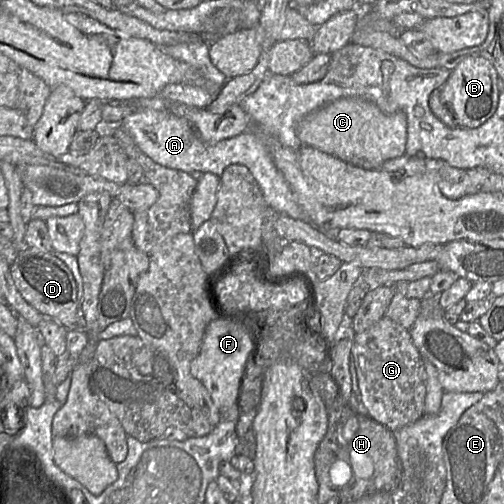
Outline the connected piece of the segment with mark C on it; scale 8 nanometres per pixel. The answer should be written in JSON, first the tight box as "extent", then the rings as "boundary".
{"extent":[296,97,407,170],"boundary":[[[347,97],[303,117],[296,126],[296,134],[302,145],[319,149],[365,170],[378,170],[387,160],[405,154],[407,117],[401,111],[385,114],[366,99]]]}

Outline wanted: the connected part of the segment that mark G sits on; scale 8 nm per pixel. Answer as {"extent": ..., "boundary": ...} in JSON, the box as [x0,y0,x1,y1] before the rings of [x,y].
{"extent":[351,316,425,431],"boundary":[[[384,316],[375,325],[353,337],[351,356],[361,399],[370,418],[395,431],[424,415],[425,361],[413,344],[408,329]]]}

